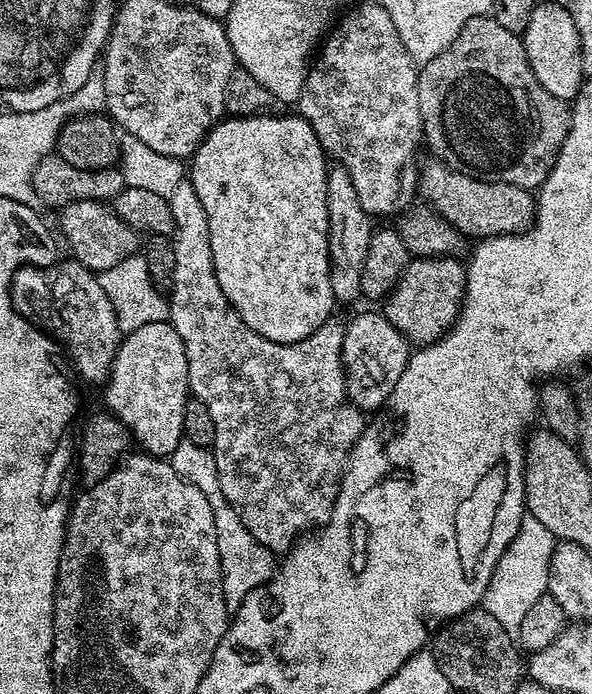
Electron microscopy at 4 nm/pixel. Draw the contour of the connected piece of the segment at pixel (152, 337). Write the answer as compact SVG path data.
M168 320L138 326L120 341L112 375L103 385L107 411L128 429L131 439L141 444L149 456L171 457L184 439L182 414L190 398L186 346L178 338L178 330Z

